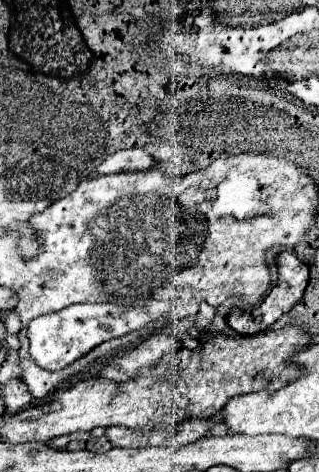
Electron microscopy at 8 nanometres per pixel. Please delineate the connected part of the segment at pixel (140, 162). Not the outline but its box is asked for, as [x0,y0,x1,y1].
[87,149,155,179]

